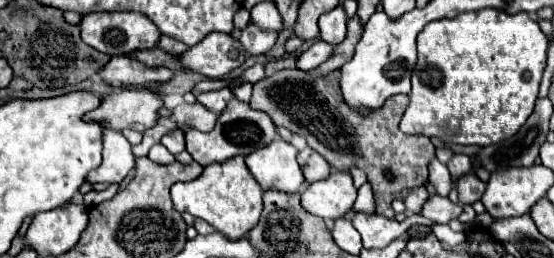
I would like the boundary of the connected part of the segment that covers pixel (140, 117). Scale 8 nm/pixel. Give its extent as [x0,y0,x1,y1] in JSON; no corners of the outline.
[83,90,161,132]

